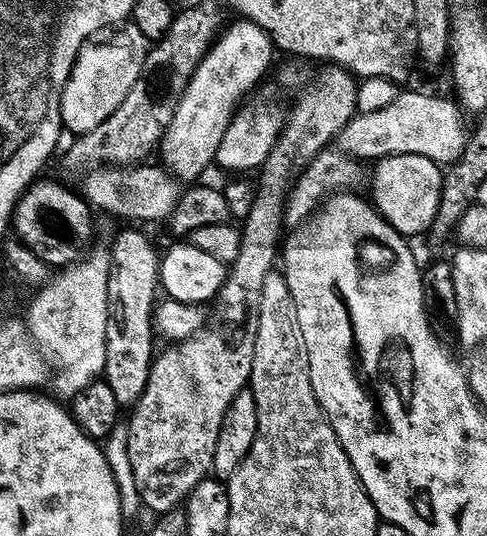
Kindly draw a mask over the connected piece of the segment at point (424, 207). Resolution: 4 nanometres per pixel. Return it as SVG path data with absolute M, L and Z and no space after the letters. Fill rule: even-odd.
M402 154L386 157L375 168L376 185L372 188L371 199L376 211L390 226L394 226L394 230L398 230L400 236L413 238L427 233L438 218L438 206L442 202L445 173L441 165L430 158Z

